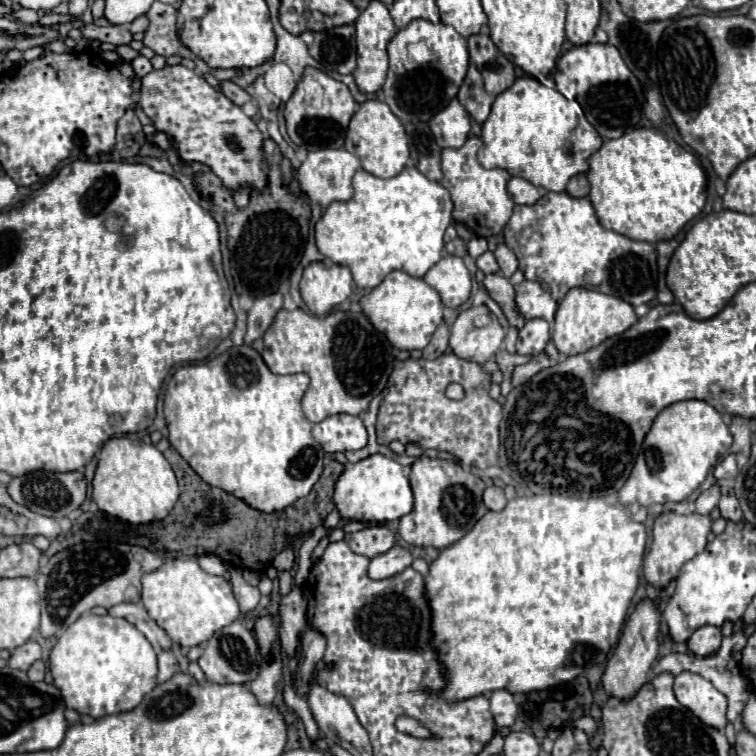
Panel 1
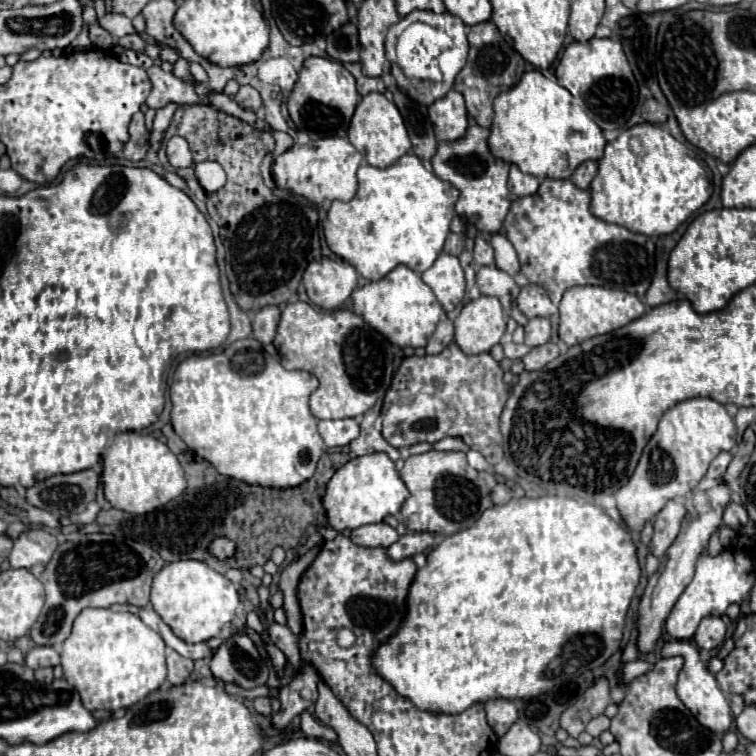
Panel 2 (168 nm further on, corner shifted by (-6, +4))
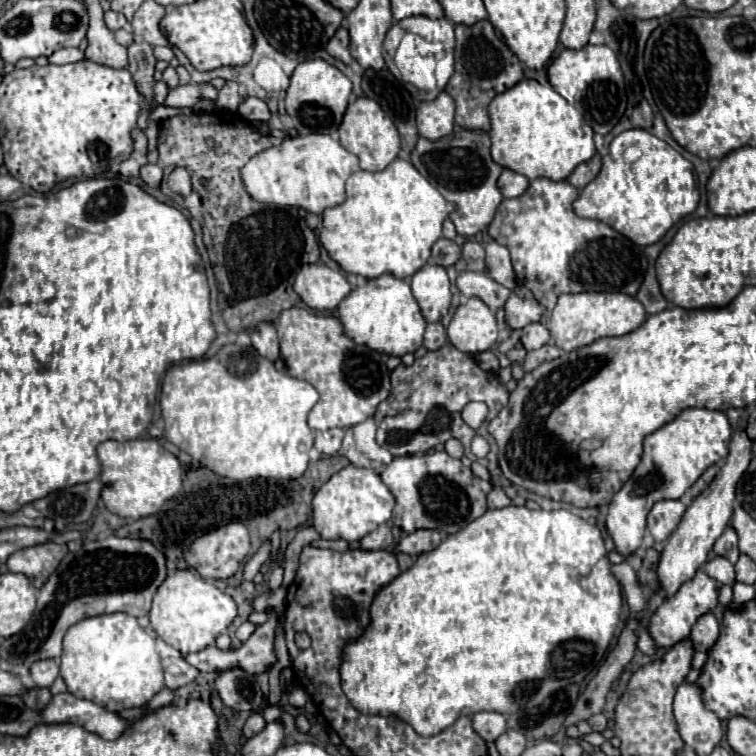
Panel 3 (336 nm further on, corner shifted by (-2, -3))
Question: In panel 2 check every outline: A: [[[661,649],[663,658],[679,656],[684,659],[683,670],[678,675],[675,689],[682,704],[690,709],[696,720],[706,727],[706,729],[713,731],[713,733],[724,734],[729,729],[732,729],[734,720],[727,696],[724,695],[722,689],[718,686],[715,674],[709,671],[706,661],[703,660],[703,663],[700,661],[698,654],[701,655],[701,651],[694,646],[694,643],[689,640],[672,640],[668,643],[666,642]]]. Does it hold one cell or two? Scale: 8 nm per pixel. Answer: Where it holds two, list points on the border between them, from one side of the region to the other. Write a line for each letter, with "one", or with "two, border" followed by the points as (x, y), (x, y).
A: one

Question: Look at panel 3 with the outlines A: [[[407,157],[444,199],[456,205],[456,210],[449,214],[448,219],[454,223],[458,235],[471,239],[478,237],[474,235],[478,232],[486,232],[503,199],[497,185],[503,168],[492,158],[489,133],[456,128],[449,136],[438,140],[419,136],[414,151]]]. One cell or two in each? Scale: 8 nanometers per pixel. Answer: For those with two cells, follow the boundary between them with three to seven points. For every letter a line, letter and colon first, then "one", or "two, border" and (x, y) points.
A: one

